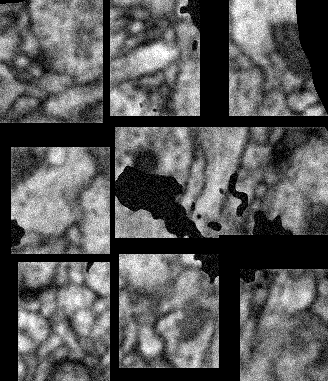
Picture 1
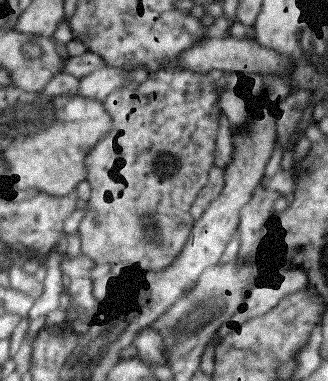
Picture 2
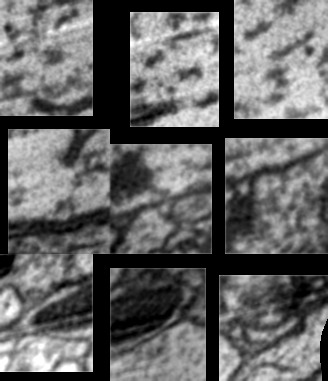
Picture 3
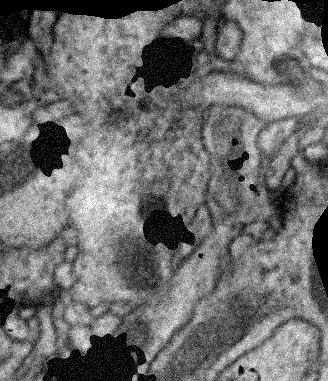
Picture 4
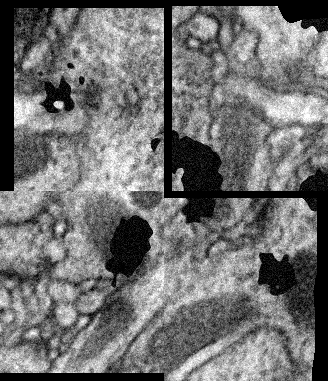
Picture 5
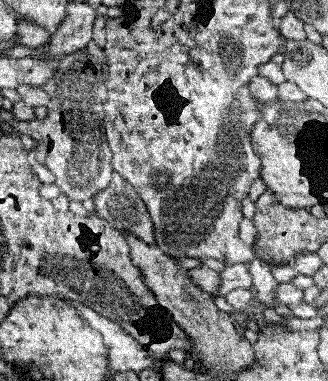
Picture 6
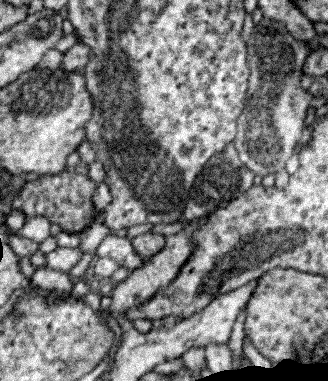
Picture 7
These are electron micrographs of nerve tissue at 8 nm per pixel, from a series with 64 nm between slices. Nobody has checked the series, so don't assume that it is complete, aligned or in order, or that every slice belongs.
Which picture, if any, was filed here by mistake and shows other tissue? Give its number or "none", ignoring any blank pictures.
3

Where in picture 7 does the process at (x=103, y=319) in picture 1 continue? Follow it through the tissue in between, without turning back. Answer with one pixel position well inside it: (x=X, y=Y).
(x=146, y=245)

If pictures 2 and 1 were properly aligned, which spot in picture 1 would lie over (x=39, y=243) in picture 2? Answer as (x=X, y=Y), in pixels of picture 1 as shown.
(x=41, y=280)

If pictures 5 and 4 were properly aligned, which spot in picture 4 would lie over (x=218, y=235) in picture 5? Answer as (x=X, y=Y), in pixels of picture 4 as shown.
(x=238, y=231)

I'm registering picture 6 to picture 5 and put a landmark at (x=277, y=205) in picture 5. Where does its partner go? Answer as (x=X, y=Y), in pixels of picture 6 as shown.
(x=20, y=166)

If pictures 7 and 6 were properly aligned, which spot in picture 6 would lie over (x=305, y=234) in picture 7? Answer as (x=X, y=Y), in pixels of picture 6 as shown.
(x=40, y=262)

